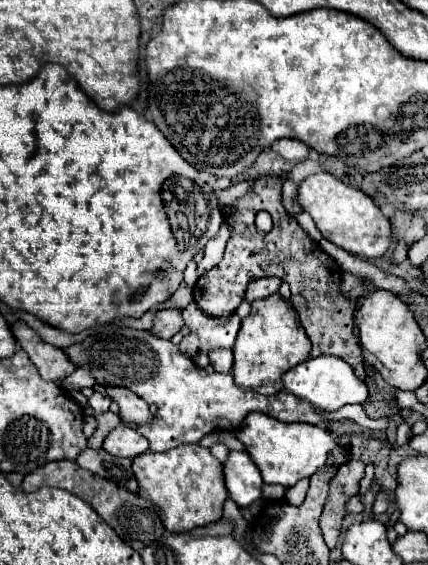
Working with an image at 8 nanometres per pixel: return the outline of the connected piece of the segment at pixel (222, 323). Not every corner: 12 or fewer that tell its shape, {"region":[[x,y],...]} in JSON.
{"region":[[197,303],[183,309],[201,349],[233,347],[241,317],[211,317]]}

